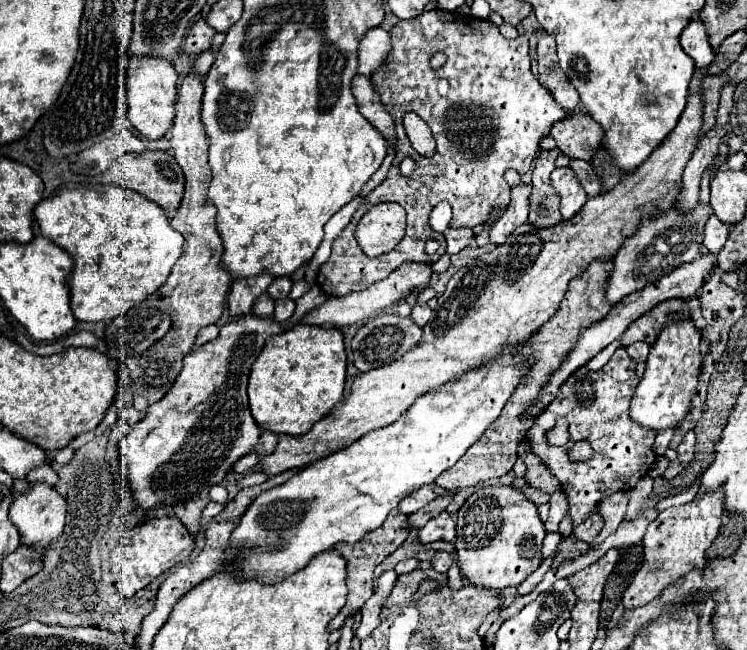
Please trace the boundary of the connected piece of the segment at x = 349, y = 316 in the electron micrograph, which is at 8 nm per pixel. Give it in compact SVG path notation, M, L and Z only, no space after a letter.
M406 263L406 265L398 267L390 277L386 277L384 281L374 283L374 287L368 287L366 291L350 293L350 295L344 295L344 297L330 297L324 305L312 309L306 315L306 323L308 325L322 325L322 327L342 327L342 325L358 323L358 321L362 321L366 317L378 315L382 309L392 309L402 297L406 297L408 291L412 291L416 287L422 287L422 285L428 285L430 277L432 277L430 265Z

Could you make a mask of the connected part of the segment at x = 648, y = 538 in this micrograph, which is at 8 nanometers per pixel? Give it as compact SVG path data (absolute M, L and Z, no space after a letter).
M708 491L704 495L694 497L686 505L668 507L666 511L662 511L646 529L642 541L644 563L624 593L624 607L636 609L640 605L646 605L648 601L656 599L666 585L690 573L692 567L706 567L706 553L720 531L722 513L722 491Z

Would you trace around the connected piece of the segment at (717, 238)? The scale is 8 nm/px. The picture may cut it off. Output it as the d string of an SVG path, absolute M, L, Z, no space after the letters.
M710 215L708 223L706 223L706 235L704 235L704 247L708 247L708 251L712 255L718 255L718 251L724 247L726 239L728 239L728 225L722 223L716 215Z

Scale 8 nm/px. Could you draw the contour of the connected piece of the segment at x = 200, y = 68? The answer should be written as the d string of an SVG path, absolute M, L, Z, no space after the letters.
M209 49L202 53L199 58L197 58L192 68L192 71L198 73L198 75L205 75L209 71L214 60L215 58L213 55L213 51Z

